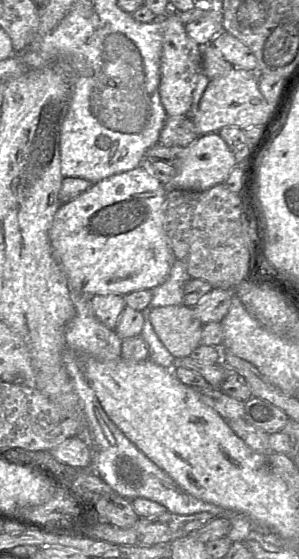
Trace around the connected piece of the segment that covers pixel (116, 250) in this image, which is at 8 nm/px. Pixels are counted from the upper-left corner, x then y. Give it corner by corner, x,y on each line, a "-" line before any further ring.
138,166
102,179
59,207
49,238
53,255
67,277
71,300
72,294
126,295
153,289
167,279
176,260
163,226
167,193
165,184

